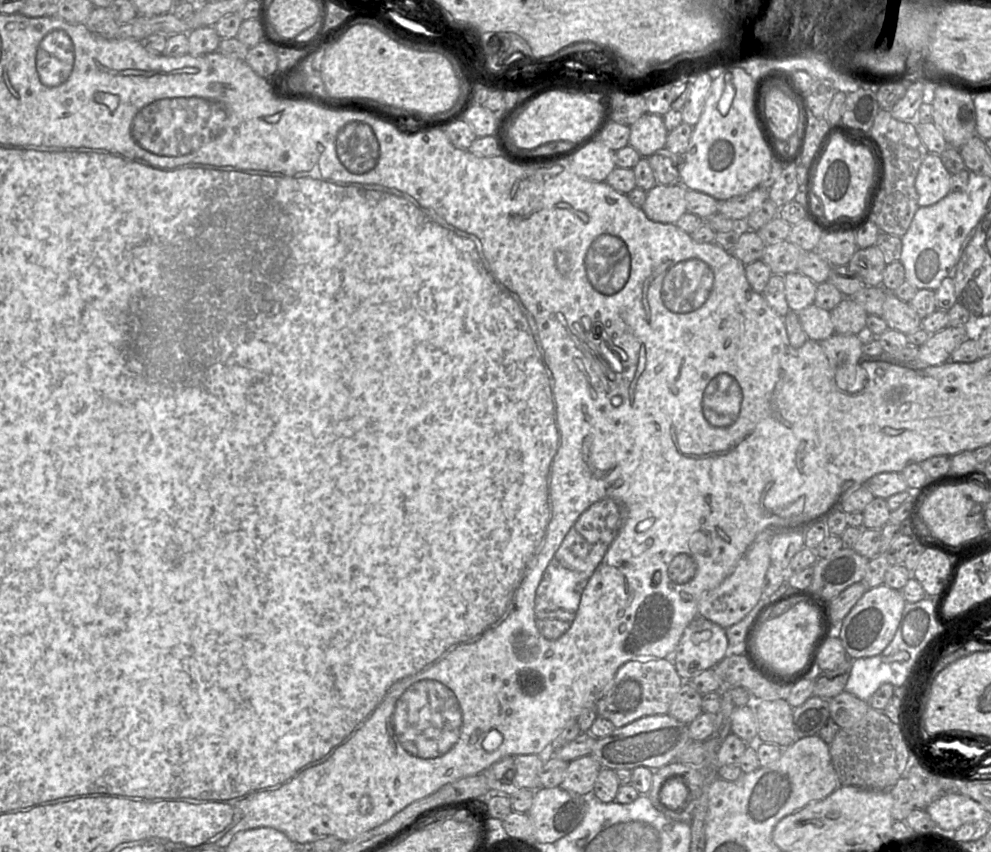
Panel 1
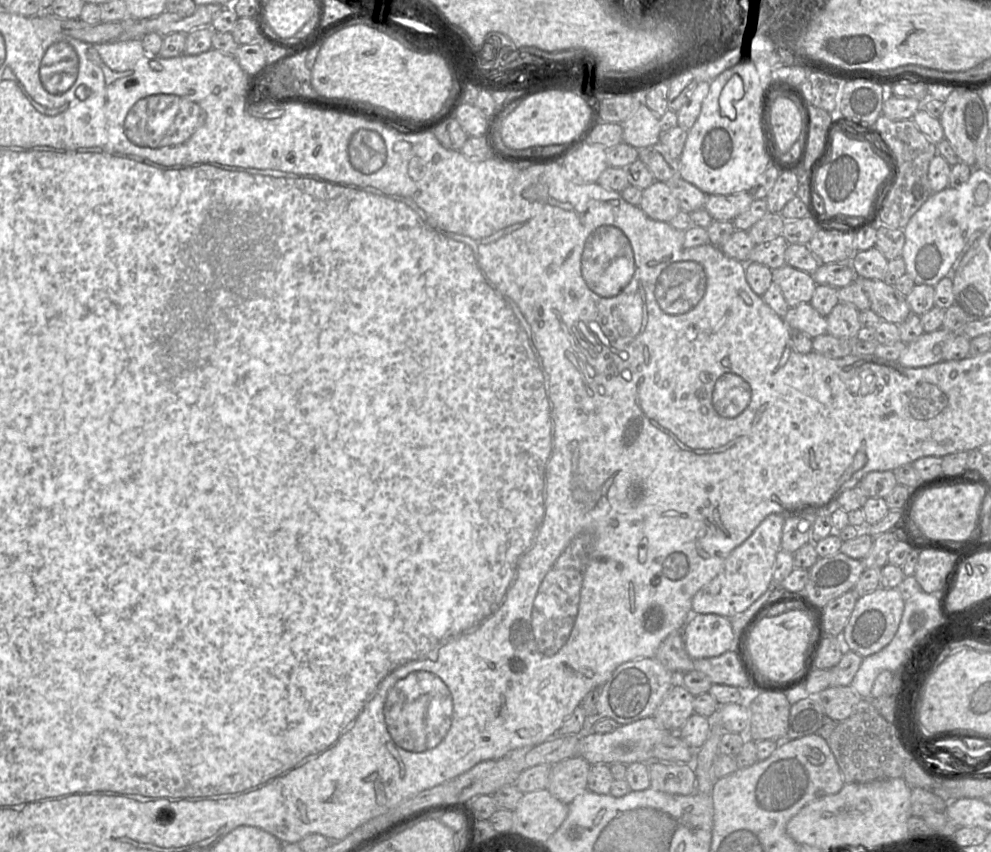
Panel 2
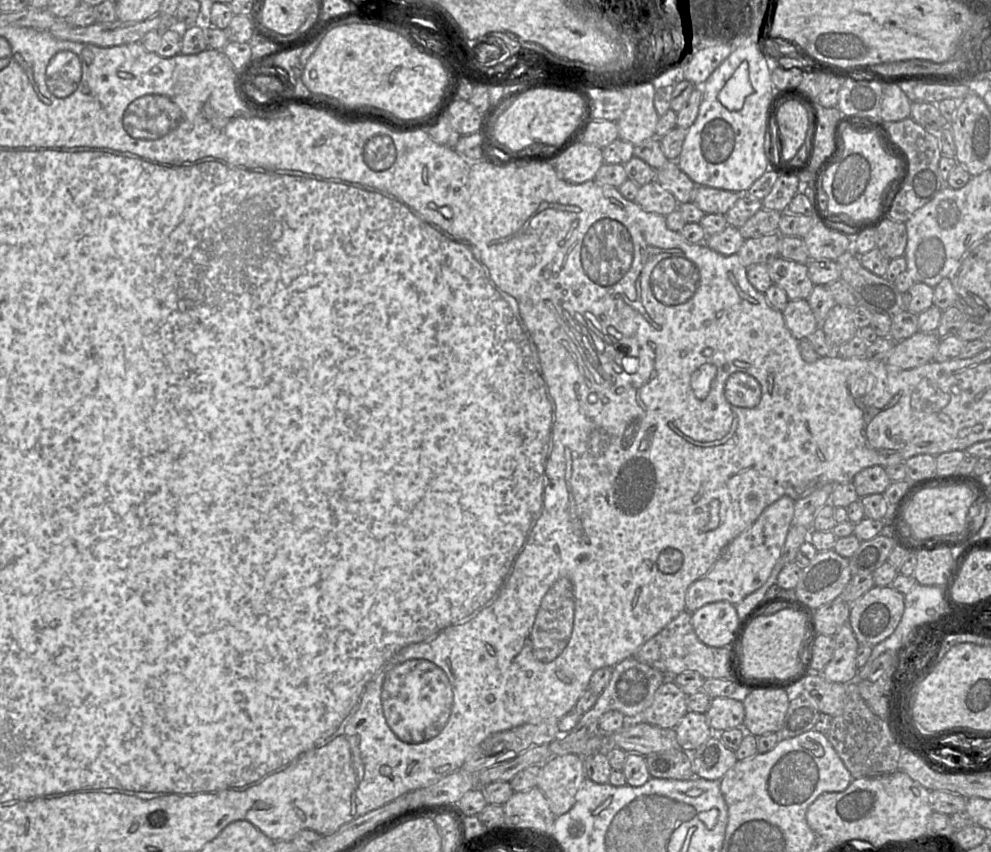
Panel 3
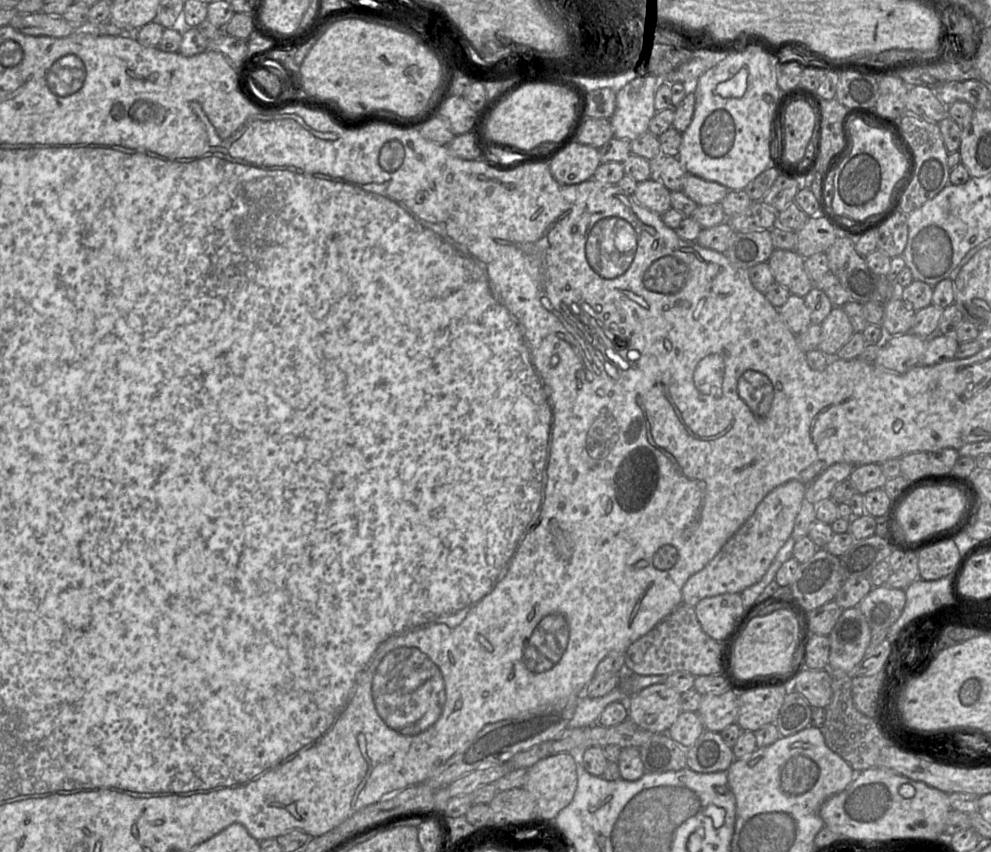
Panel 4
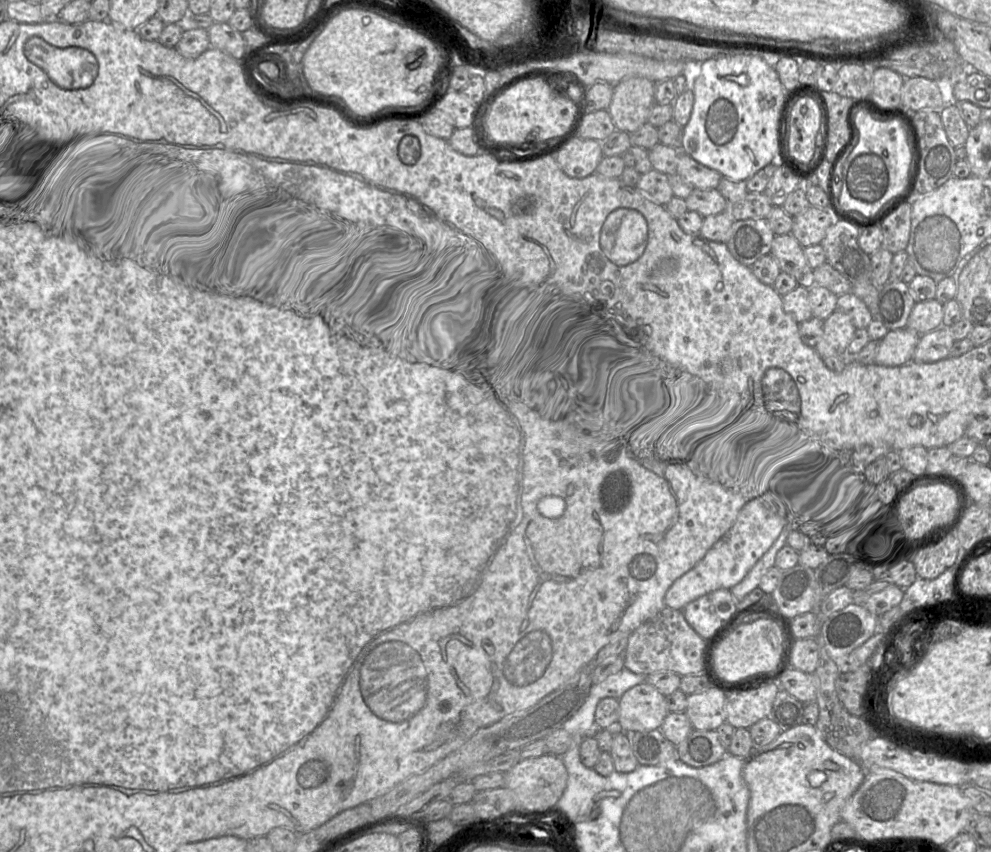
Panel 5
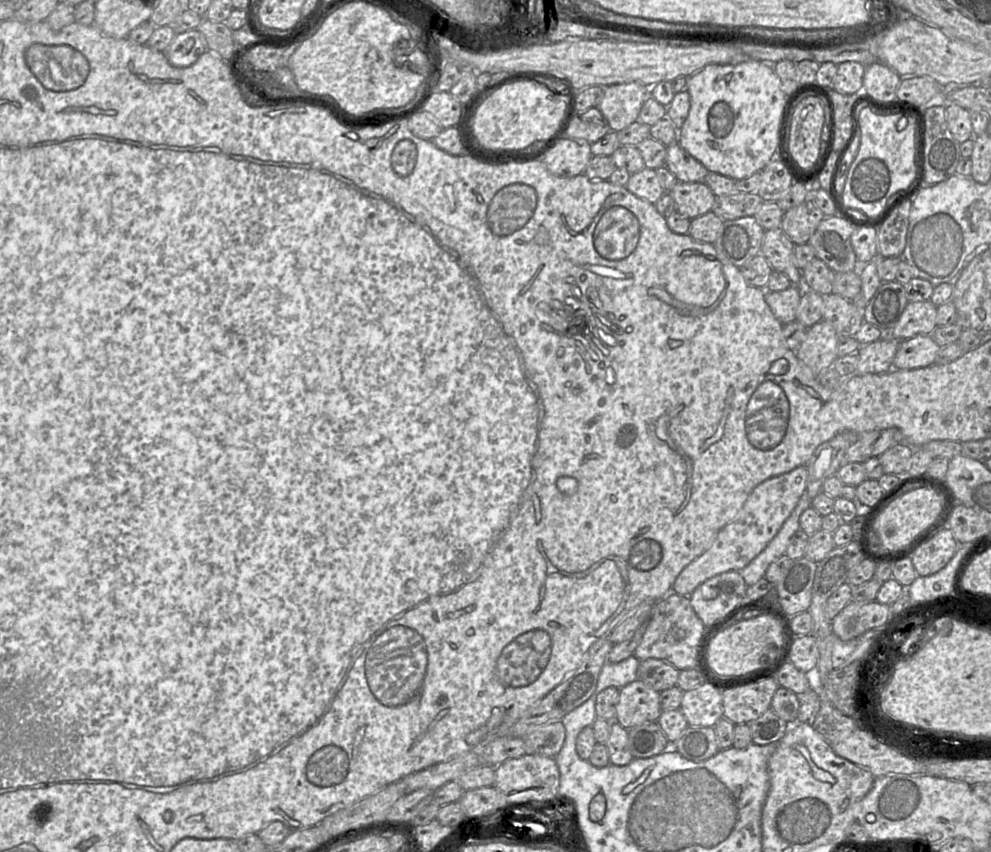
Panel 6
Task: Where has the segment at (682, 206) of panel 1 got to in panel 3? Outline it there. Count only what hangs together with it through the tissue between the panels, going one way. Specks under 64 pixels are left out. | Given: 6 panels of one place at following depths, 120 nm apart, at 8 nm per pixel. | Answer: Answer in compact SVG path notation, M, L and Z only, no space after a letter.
M656 180L640 186L634 200L644 210L667 216L679 207L675 196L665 190Z

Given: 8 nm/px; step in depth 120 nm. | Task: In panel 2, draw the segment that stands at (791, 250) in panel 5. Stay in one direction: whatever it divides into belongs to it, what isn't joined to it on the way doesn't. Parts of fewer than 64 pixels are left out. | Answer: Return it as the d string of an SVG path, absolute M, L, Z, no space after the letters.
M788 264L772 269L772 281L781 287L790 307L795 307L800 303L809 303L817 286L811 274Z

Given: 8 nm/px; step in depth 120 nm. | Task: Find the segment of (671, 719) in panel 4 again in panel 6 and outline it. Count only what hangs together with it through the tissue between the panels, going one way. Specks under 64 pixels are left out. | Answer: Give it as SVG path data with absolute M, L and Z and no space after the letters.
M636 679L620 688L614 721L630 729L645 722L657 721L661 711L660 693Z

